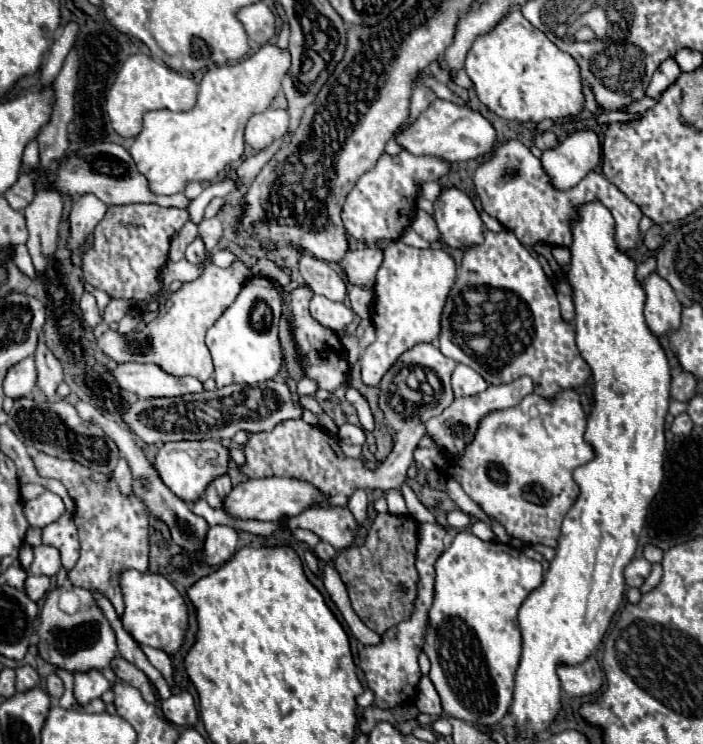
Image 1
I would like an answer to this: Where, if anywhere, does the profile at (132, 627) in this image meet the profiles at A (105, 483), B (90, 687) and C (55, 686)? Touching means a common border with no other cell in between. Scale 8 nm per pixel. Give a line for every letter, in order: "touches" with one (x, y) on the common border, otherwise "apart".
A: touches (120, 587)
B: apart
C: apart

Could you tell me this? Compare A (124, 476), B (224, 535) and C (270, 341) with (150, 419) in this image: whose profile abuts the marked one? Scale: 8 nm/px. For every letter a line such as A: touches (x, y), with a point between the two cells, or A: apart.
A: apart
B: apart
C: touches (245, 384)

